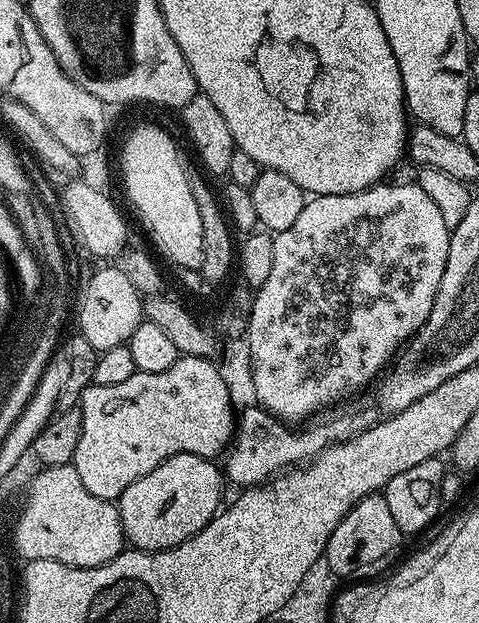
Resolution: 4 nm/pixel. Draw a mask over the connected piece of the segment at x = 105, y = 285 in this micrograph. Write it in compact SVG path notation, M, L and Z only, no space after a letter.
M118 266L111 268L99 268L87 280L81 288L81 295L77 300L77 314L79 310L78 335L89 342L95 351L100 353L105 350L113 350L113 346L121 346L130 340L133 330L142 324L144 297L139 295L137 286L125 278L125 274Z

